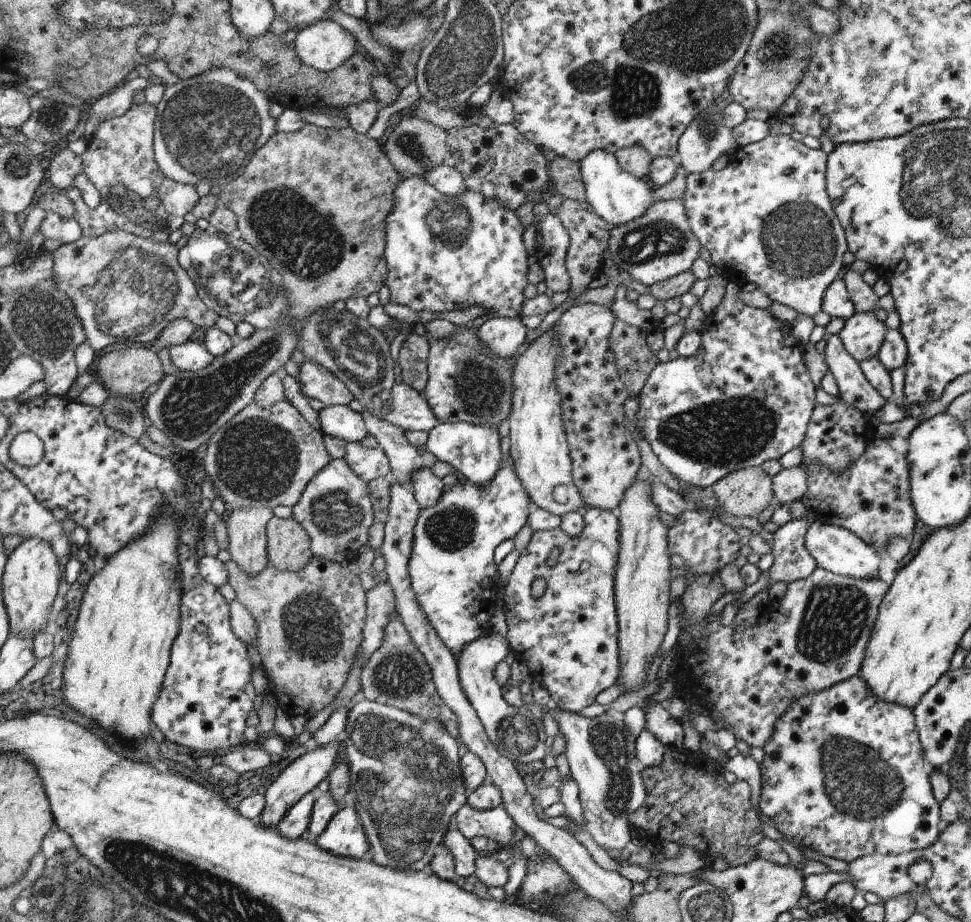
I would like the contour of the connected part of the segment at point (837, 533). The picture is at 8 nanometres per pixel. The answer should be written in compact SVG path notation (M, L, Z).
M818 518L814 519L814 522L806 532L805 546L812 558L816 560L818 567L836 575L854 579L866 578L866 580L879 578L884 580L888 586L891 586L896 578L896 574L898 574L898 563L892 560L890 556L866 544L856 534L852 534L850 530L824 523Z

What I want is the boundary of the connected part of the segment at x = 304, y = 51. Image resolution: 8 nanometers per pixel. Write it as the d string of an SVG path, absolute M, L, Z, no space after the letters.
M322 20L300 28L294 42L294 50L302 63L319 71L330 71L350 60L358 48L358 40L352 38L336 22Z

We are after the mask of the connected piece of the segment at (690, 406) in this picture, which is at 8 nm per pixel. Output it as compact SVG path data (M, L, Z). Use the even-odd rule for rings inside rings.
M729 280L726 286L726 293L722 302L713 314L706 317L702 325L701 342L702 352L694 358L679 357L669 362L660 362L656 369L648 376L645 386L639 393L640 412L638 412L638 428L642 430L643 438L650 443L652 451L658 460L677 479L680 484L687 488L707 489L724 479L732 472L743 470L744 468L760 467L764 462L779 460L782 456L794 448L798 448L804 441L808 424L815 406L817 388L812 383L808 368L804 363L803 345L791 334L790 325L787 322L778 320L772 316L767 309L755 308L744 304L740 298L742 285Z

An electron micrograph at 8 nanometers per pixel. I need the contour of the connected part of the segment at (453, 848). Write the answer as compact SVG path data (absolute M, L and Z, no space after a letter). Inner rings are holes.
M454 828L448 830L448 834L444 836L444 844L452 856L454 856L455 872L454 881L460 878L468 878L476 872L476 860L479 854L472 847L472 844L462 836L462 834Z

